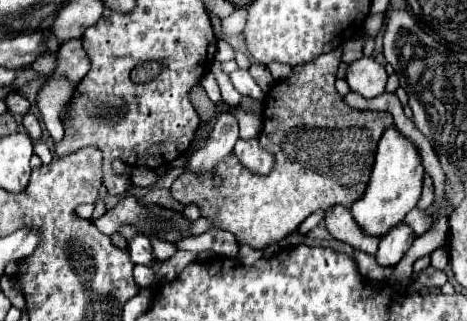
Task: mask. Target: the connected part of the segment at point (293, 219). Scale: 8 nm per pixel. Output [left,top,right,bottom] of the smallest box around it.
[172,48,392,250]

